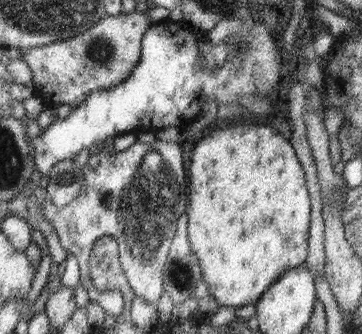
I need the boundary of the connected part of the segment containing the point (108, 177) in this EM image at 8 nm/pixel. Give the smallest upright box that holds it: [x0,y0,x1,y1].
[42,137,189,318]

